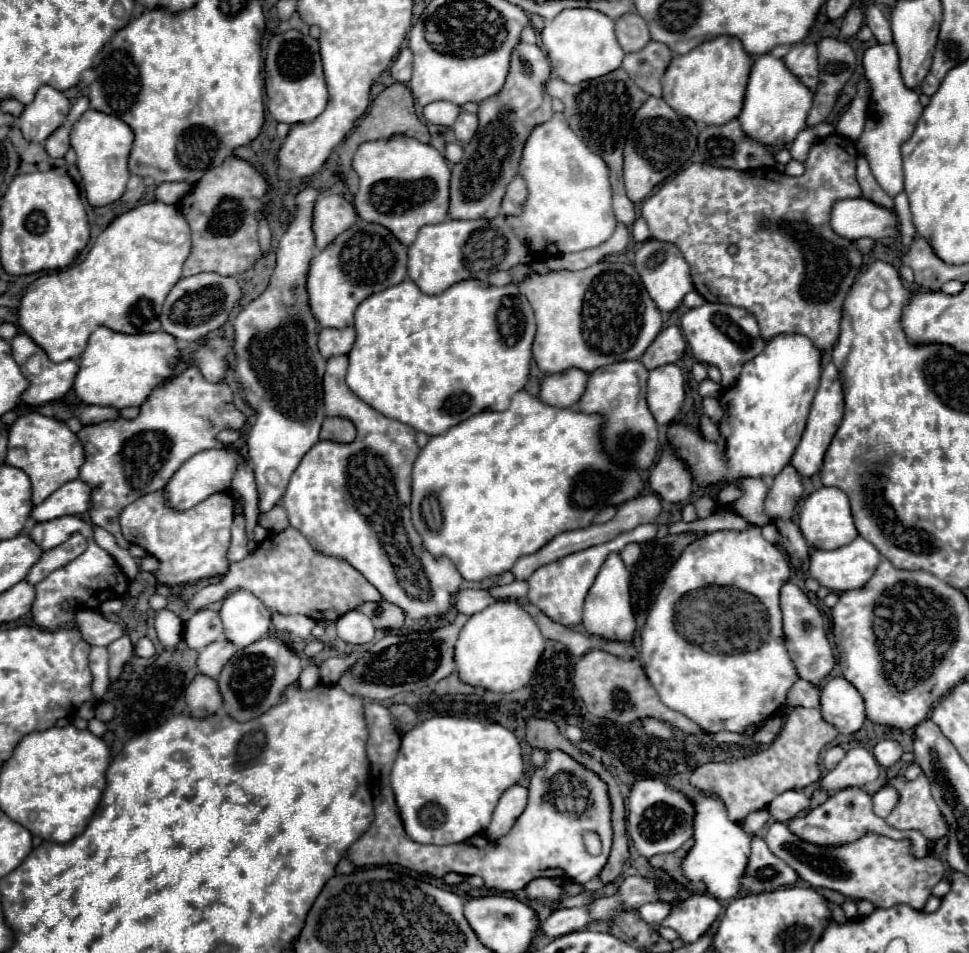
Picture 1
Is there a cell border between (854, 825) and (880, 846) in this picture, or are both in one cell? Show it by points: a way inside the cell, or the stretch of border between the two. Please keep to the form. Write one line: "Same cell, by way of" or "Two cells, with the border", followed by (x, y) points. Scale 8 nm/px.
Two cells, with the border (820, 844), (835, 846), (851, 843), (851, 841), (856, 841), (865, 833), (875, 832), (891, 839), (911, 840), (913, 855), (918, 858)

